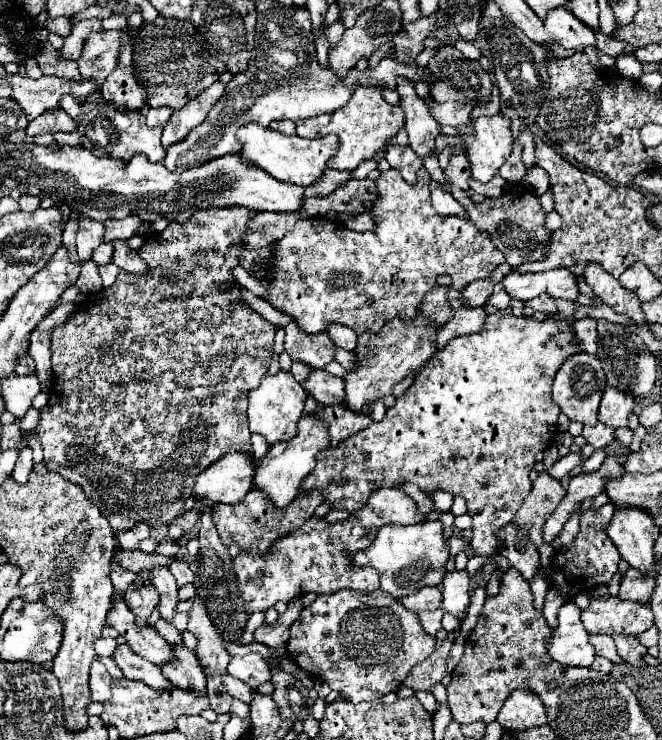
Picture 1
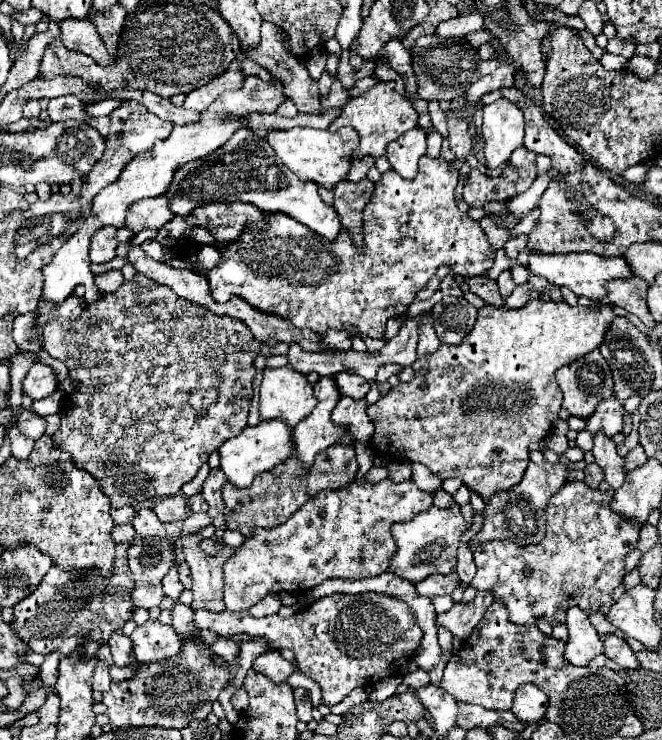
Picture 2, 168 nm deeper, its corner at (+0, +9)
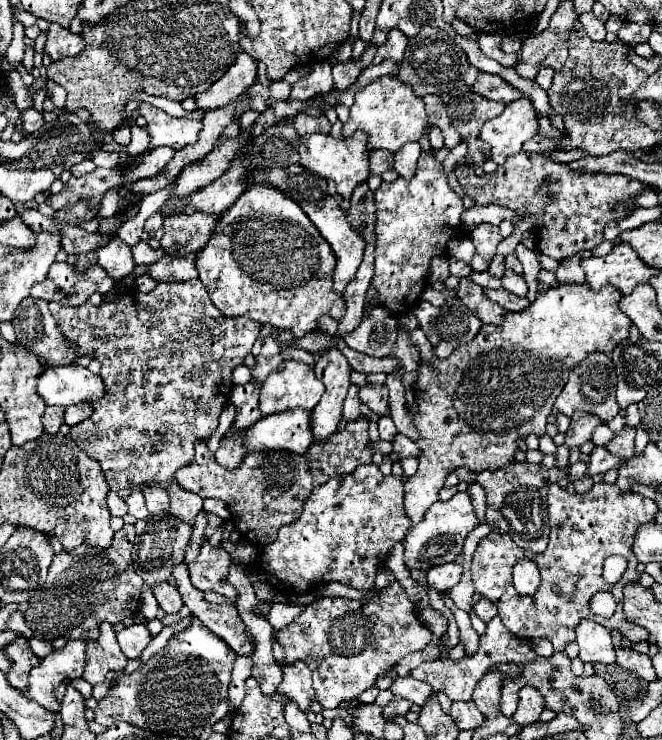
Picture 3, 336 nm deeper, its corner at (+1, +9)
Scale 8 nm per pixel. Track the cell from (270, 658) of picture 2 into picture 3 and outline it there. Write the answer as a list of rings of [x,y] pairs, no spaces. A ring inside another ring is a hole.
[[[296,662],[292,666],[284,666],[284,680],[280,694],[298,702],[300,710],[306,712],[314,702],[314,688],[312,688],[312,672],[304,662]]]

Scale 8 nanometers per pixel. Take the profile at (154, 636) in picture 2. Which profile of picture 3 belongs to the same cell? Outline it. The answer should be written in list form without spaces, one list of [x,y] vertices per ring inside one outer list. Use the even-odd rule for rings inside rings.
[[[132,624],[132,626],[126,626],[124,630],[120,630],[116,634],[118,638],[118,644],[122,648],[122,652],[126,654],[126,658],[134,660],[140,656],[140,652],[146,648],[146,644],[150,642],[150,634],[148,634],[148,628],[144,624]]]

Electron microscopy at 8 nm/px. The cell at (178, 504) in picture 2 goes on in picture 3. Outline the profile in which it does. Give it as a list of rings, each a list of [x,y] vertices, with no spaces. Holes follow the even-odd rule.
[[[144,486],[144,496],[146,496],[146,506],[148,506],[148,512],[150,514],[160,514],[160,512],[166,512],[168,506],[170,506],[170,498],[168,498],[168,492],[160,486]]]

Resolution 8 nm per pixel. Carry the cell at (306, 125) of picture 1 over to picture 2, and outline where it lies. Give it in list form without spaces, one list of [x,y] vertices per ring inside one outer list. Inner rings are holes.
[[[335,80],[333,86],[331,86],[331,92],[327,96],[319,98],[321,100],[321,114],[329,108],[341,108],[347,102],[347,96],[349,96],[349,92],[341,86],[341,82]]]

